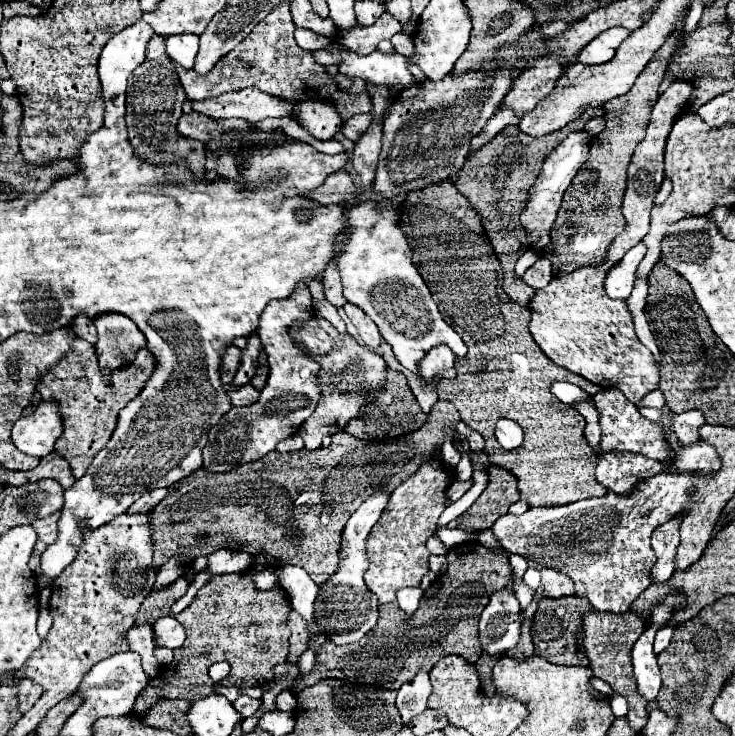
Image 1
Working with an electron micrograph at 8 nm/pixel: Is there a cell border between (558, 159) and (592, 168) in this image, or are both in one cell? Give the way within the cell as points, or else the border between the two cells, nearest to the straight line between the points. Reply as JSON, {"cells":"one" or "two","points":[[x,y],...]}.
{"cells":"two","points":[[551,240],[550,230],[556,221],[564,194],[567,187],[573,182],[579,169],[583,166],[583,163],[589,158],[590,146],[595,137]]}

